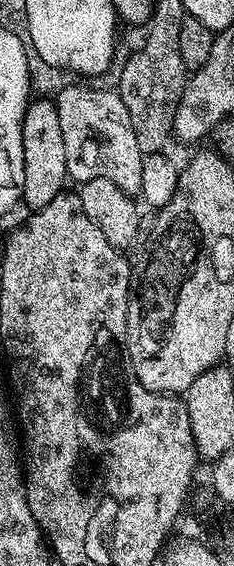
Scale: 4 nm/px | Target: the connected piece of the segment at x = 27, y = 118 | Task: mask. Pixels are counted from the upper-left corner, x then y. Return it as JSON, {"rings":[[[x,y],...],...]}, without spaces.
{"rings":[[[36,98],[28,104],[22,123],[22,157],[25,159],[25,183],[21,199],[24,206],[34,211],[55,199],[67,183],[65,139],[62,138],[57,109],[50,98]]]}

